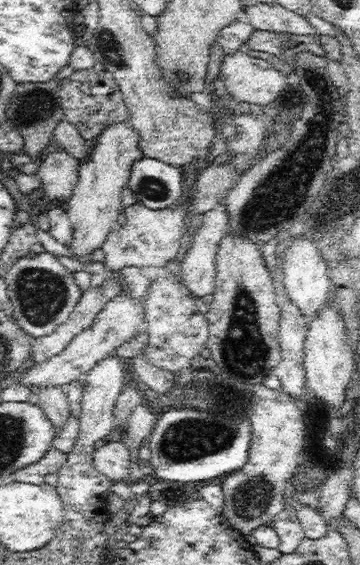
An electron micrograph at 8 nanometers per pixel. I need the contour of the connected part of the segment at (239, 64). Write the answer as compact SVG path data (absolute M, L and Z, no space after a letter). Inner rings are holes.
M241 50L225 55L219 68L219 76L223 79L226 91L246 109L259 109L272 104L278 93L288 87L285 76L280 74L267 60L252 57Z

